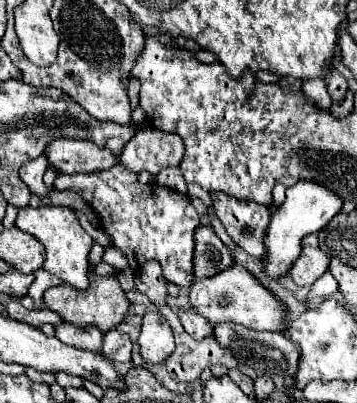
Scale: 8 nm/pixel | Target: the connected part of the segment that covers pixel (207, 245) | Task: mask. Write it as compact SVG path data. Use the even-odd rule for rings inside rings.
M197 227L195 231L195 279L213 277L233 265L233 257L213 227Z

